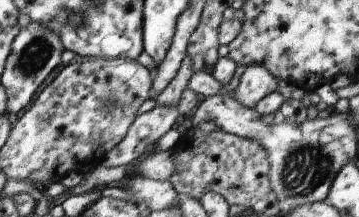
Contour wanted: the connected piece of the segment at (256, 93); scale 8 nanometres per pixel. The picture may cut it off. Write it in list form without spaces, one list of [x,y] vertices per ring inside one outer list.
[[[253,63],[246,66],[232,95],[245,108],[255,108],[263,97],[276,90],[277,79],[263,65]]]

